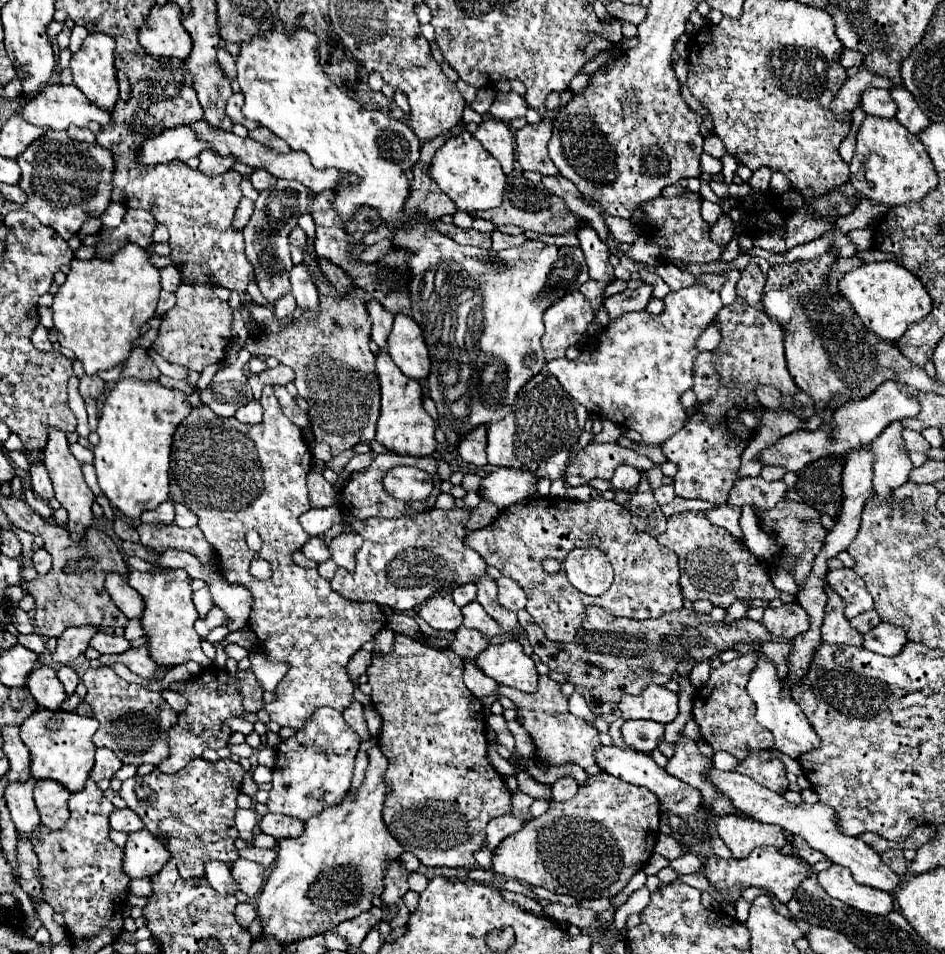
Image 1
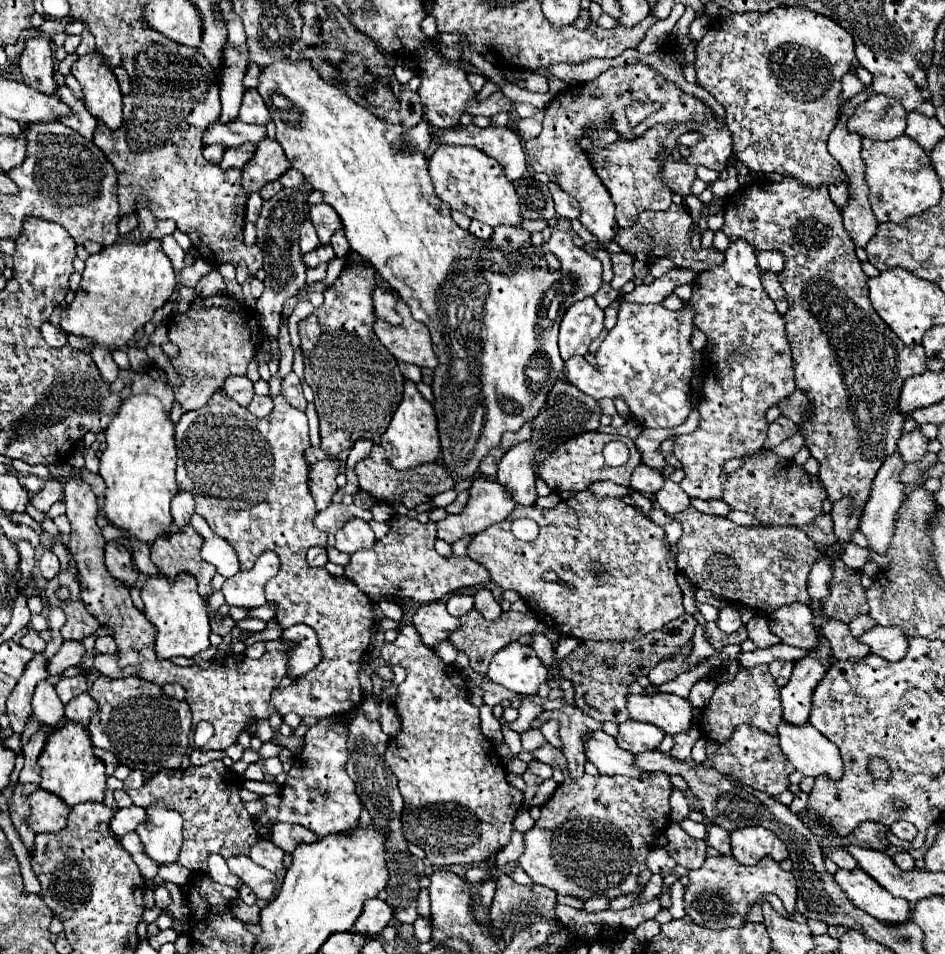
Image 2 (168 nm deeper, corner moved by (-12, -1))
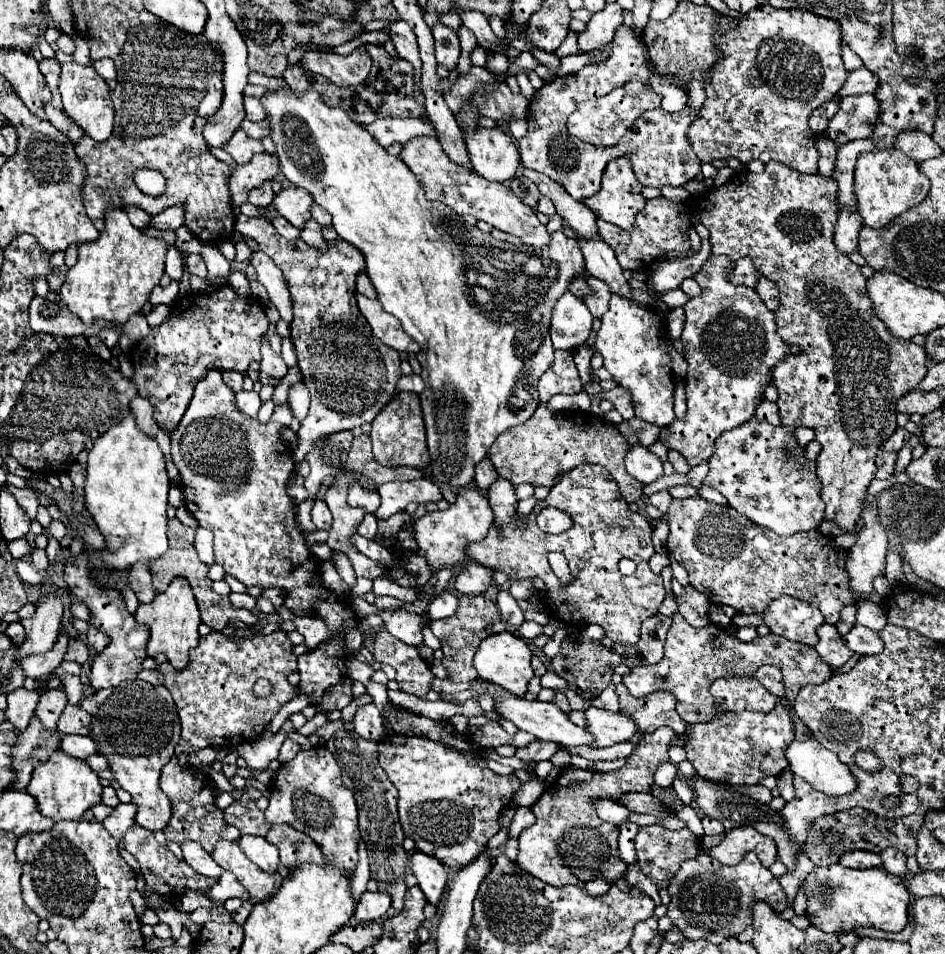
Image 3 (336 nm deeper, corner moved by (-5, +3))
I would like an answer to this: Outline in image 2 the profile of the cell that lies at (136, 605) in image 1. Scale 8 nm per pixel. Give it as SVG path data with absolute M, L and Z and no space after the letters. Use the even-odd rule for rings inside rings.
M109 541L105 545L105 563L107 563L107 569L109 573L123 581L123 583L133 583L137 581L139 573L133 569L133 561L131 561L131 553L117 541Z

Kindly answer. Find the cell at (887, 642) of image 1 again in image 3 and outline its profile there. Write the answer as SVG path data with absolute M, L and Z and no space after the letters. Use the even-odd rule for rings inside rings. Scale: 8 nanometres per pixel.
M856 625L850 633L846 633L844 639L846 639L846 645L860 655L878 655L884 649L884 643L878 637L878 633L864 625Z

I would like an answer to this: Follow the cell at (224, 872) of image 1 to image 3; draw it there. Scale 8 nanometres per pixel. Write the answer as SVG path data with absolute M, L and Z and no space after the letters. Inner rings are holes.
M184 843L182 845L182 855L186 859L186 863L200 875L212 877L212 879L220 879L224 869L212 859L212 855L200 845L200 843Z

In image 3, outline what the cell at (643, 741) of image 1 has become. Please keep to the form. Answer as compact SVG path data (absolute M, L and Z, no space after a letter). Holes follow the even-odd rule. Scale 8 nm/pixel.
M598 707L586 709L586 721L586 729L592 731L596 739L594 747L610 747L622 741L630 741L638 733L638 727L630 715L612 713Z

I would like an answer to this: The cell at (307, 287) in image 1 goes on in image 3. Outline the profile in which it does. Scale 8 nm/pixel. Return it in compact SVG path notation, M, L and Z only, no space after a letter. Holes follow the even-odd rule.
M310 219L310 221L306 223L306 227L304 227L302 233L300 233L300 239L302 239L306 245L314 247L318 253L326 253L326 251L328 251L328 245L326 245L326 239L324 239L324 235L322 235L322 229L320 229L320 225L318 225L314 219Z

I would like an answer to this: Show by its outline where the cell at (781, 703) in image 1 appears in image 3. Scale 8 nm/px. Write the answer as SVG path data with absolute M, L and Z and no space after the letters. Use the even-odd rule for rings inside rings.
M806 735L804 741L792 741L784 753L790 763L790 771L810 783L816 791L840 797L856 789L850 769L836 753L822 747L814 735Z

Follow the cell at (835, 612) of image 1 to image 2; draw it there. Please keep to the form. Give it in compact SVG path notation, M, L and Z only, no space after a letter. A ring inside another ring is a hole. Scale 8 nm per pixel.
M827 619L821 631L831 645L831 657L835 657L837 661L859 661L869 655L869 647L859 643L845 623L837 619Z

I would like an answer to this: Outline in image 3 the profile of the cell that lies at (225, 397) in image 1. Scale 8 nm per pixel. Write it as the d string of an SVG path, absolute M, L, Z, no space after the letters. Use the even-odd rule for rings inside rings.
M226 371L226 373L222 373L222 377L224 377L224 383L234 391L234 393L238 393L238 391L242 391L242 381L244 381L244 377L242 377L242 373L234 373L234 371Z

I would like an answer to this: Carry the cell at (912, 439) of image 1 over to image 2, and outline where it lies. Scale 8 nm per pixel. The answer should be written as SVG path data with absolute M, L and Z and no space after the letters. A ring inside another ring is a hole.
M913 429L911 433L903 433L899 439L899 453L907 463L921 461L921 457L927 453L929 439L921 433L921 429Z

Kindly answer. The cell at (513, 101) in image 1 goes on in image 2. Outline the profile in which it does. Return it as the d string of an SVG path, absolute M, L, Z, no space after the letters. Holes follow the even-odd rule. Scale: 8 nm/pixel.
M495 91L491 93L487 99L483 99L481 103L477 99L473 99L473 103L469 103L469 115L485 115L485 117L493 117L495 113L499 111L511 111L513 105L511 101L501 93L501 91Z

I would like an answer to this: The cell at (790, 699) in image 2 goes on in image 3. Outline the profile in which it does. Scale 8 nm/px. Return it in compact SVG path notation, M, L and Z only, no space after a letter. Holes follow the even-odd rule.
M778 703L770 713L722 713L718 715L718 719L712 719L708 723L688 725L686 735L690 737L684 745L686 759L694 765L700 777L742 787L756 785L764 777L778 775L788 767L784 749L794 741L794 721L790 709L784 703Z

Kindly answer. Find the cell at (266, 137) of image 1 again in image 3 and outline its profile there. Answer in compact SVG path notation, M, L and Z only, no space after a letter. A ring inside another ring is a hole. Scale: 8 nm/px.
M258 153L252 157L250 163L240 165L230 175L230 193L232 193L232 205L238 209L242 203L248 201L250 189L262 185L264 181L270 181L278 175L278 157L270 153Z

